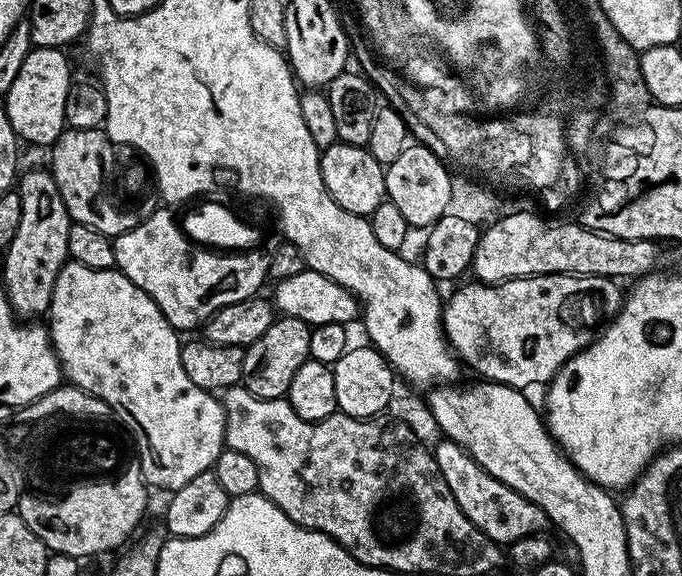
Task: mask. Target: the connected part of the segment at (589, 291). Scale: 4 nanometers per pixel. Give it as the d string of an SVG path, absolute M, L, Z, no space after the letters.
M566 272L550 274L549 276L523 276L517 280L502 280L499 284L482 284L471 282L472 284L461 283L456 293L452 297L445 299L442 304L442 319L444 322L444 335L448 337L449 345L461 361L464 360L477 372L477 377L493 384L505 384L511 388L528 390L531 384L547 385L552 377L556 375L570 357L576 356L583 348L589 348L600 335L602 329L607 325L609 320L613 320L620 313L622 303L622 288L620 288L615 279L611 276L574 276Z

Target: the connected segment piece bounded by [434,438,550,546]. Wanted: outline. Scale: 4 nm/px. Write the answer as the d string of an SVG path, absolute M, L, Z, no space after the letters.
M444 438L441 441L434 448L434 455L442 478L446 478L446 486L450 486L450 494L454 494L454 502L458 502L462 514L466 514L466 518L470 518L470 522L474 522L474 526L486 534L486 538L498 545L507 546L518 538L543 533L547 529L544 527L549 527L548 515L534 506L534 502L522 498L522 494L498 482L498 478L486 474L486 470L482 470L482 466L478 466L478 462L474 462L474 458L470 458L470 454L459 448L453 440Z

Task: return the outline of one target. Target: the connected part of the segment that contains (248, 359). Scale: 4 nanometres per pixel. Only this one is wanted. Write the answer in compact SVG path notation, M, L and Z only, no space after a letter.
M280 316L273 319L271 326L258 338L258 342L244 349L242 362L242 386L263 400L278 400L287 397L290 382L294 382L294 374L298 374L298 366L310 359L310 334L312 328L293 316Z

